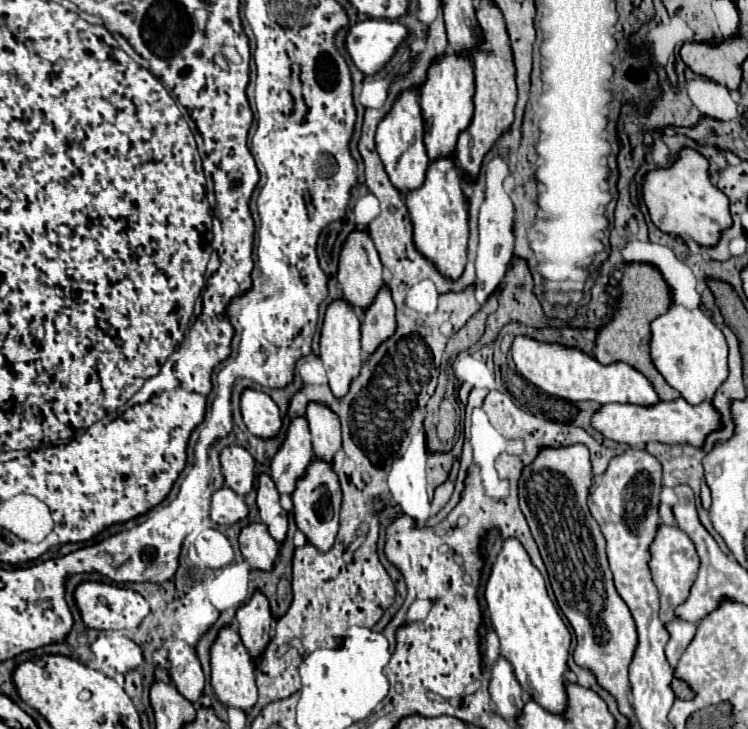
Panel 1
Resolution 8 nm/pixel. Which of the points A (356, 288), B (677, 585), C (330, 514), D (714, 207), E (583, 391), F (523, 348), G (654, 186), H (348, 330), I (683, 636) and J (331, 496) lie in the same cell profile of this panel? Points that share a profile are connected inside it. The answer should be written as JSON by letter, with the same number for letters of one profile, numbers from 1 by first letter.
{"A":1,"B":2,"C":3,"D":4,"E":5,"F":5,"G":4,"H":6,"I":7,"J":3}

